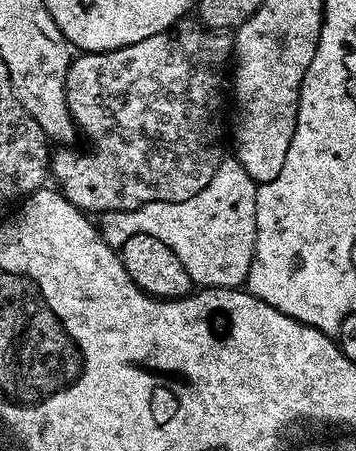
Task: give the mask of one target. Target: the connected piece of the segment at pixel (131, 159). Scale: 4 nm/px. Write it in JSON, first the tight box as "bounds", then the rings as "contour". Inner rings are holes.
{"bounds":[49,20,232,216],"contour":[[[183,20],[177,26],[160,32],[156,36],[148,36],[148,40],[140,40],[136,44],[128,44],[119,50],[105,50],[99,54],[82,52],[71,61],[66,73],[66,99],[70,114],[74,118],[75,127],[90,137],[94,145],[94,154],[90,150],[70,150],[74,148],[58,148],[53,151],[49,173],[56,181],[57,189],[76,208],[86,211],[91,216],[99,216],[109,210],[130,210],[140,208],[150,201],[184,201],[194,196],[212,179],[212,174],[221,164],[224,157],[222,151],[222,102],[218,98],[210,98],[222,86],[222,73],[227,73],[228,63],[232,58],[232,38],[229,33],[208,30],[194,20]]]}

